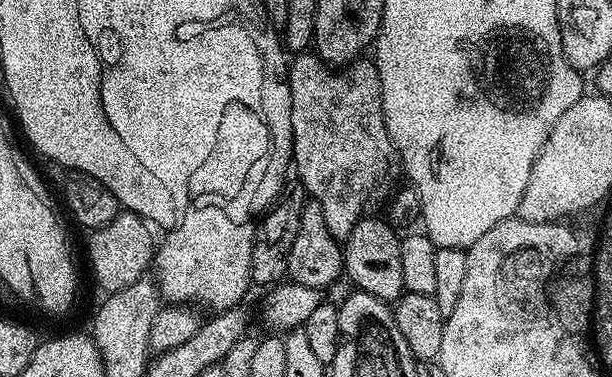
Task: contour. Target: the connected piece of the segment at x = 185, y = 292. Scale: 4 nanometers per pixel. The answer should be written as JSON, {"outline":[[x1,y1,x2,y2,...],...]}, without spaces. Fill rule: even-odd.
{"outline":[[196,206,188,215,181,217,176,225,167,231,168,234,159,243,155,251,154,270,156,268,161,295,176,304,184,304,188,298,197,298,213,306,213,311,223,312,239,307,244,293,252,282,252,239,253,231,245,223,235,222,228,215,224,206]]}

